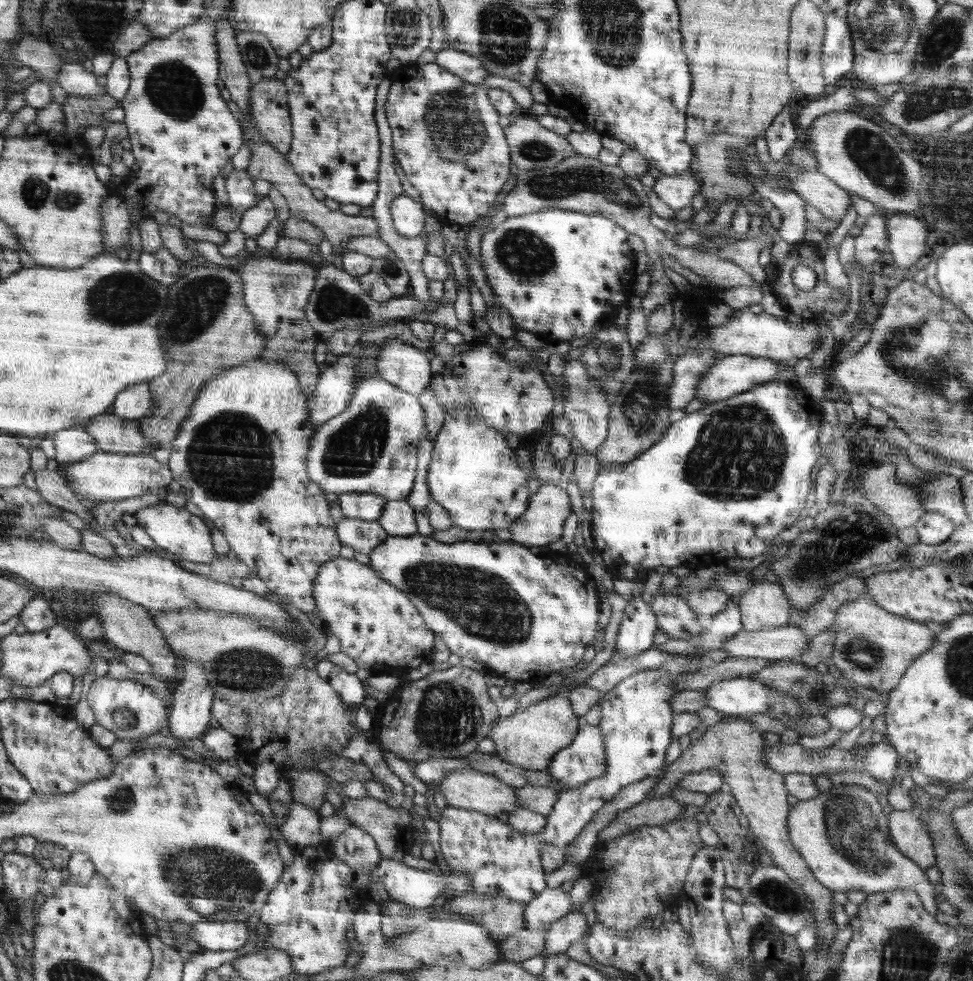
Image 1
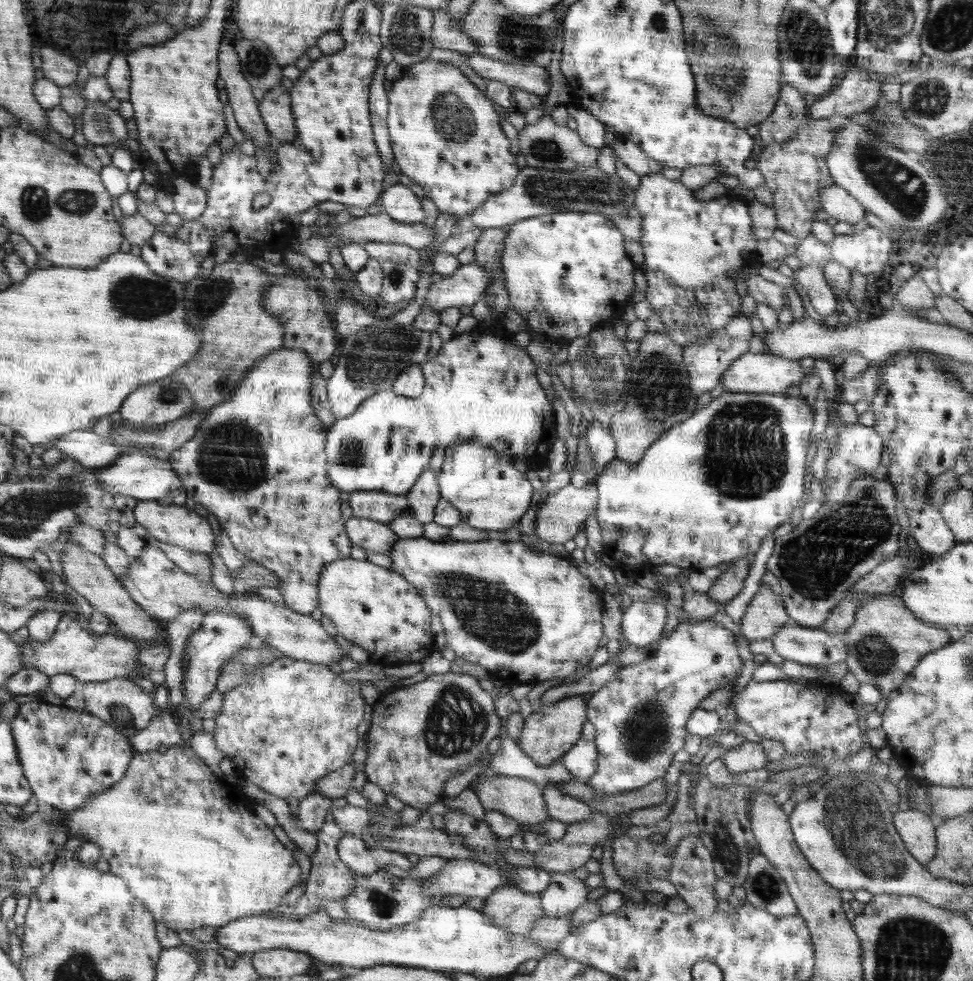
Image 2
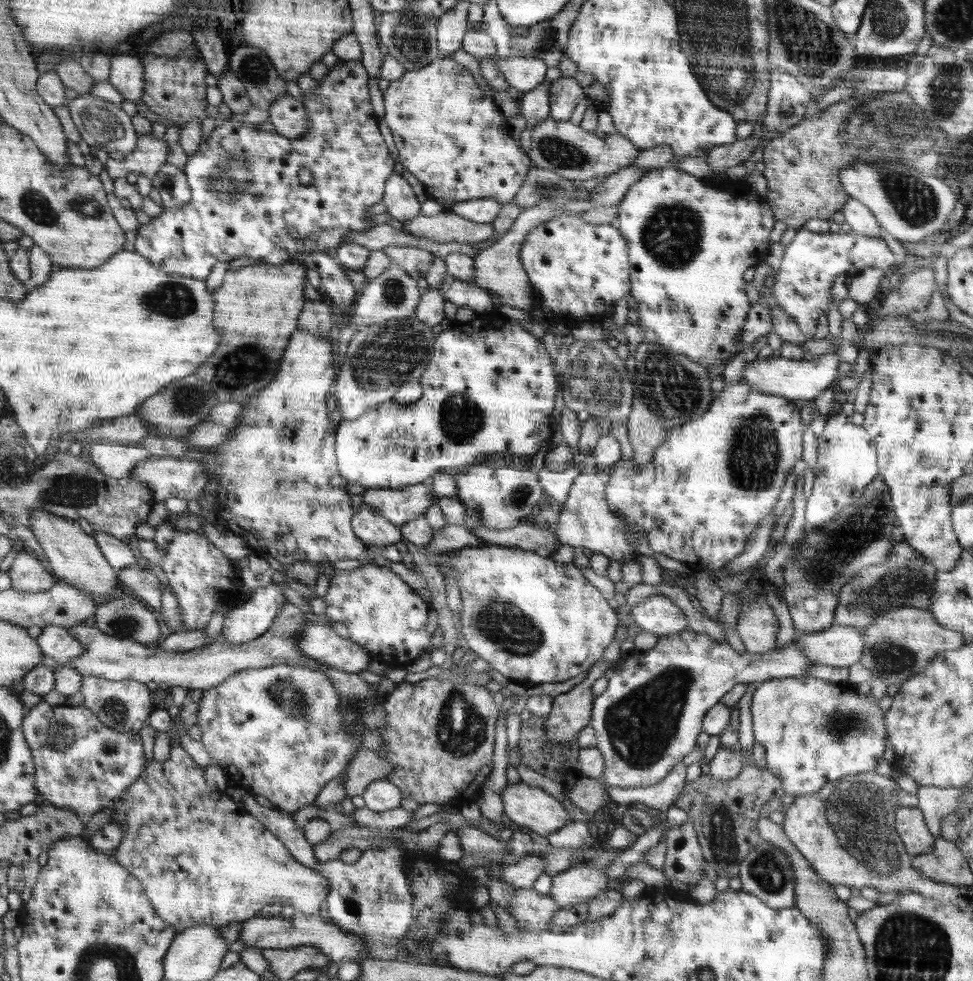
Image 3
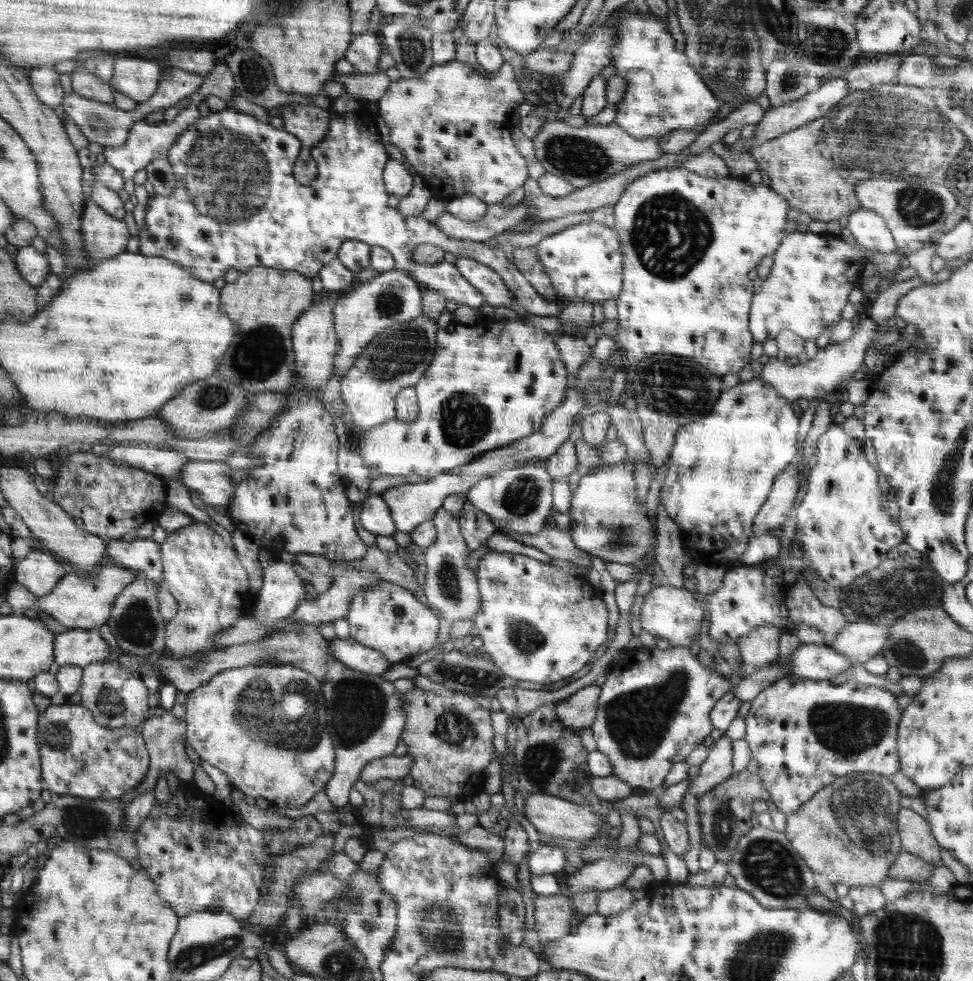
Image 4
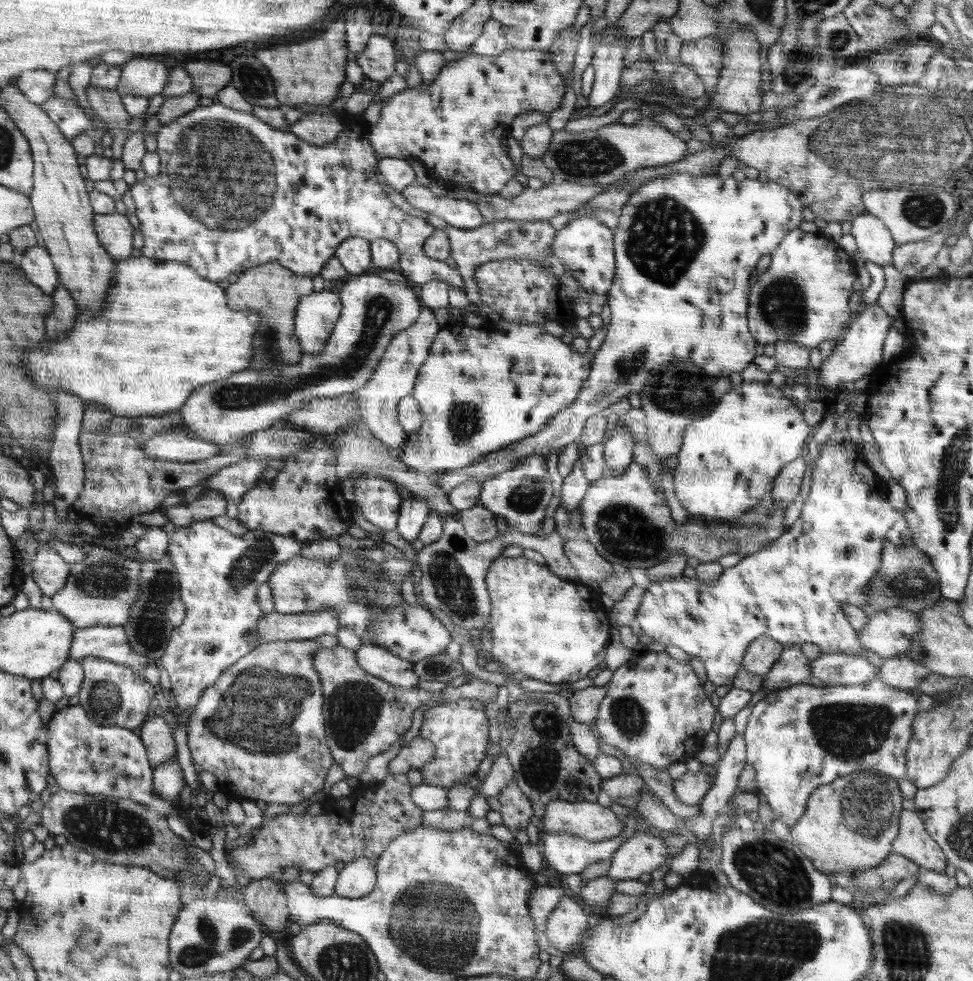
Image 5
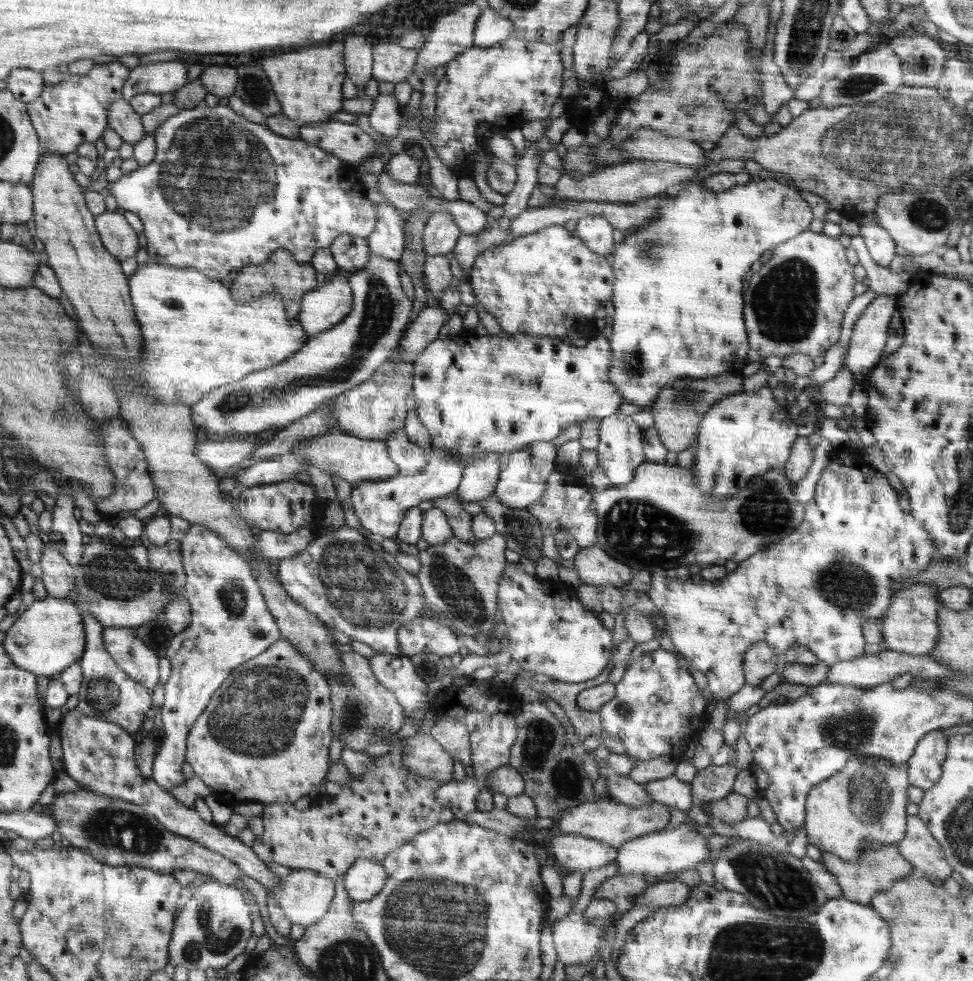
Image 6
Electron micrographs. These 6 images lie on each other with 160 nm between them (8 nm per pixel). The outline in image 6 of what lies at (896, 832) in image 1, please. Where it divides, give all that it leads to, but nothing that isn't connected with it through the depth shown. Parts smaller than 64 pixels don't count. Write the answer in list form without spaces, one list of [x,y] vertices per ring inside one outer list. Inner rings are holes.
[[[910,815],[904,838],[895,843],[899,853],[923,876],[936,876],[944,881],[952,874],[940,843],[932,836],[918,815]]]

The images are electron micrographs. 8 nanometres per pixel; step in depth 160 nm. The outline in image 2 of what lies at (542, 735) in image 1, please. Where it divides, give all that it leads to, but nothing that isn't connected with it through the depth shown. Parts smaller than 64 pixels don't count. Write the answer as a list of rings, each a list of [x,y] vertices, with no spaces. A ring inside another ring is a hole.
[[[579,695],[532,711],[523,722],[518,738],[517,745],[520,750],[540,766],[548,766],[558,761],[567,750],[574,746],[574,743],[581,739],[582,724],[587,721],[586,704],[582,695]]]

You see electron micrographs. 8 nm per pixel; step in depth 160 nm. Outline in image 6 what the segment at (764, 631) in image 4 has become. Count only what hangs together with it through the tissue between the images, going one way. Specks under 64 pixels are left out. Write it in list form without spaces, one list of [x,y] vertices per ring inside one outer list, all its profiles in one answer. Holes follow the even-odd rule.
[[[757,642],[743,656],[745,683],[758,686],[764,678],[774,673],[781,662],[781,656],[774,654],[769,644]]]

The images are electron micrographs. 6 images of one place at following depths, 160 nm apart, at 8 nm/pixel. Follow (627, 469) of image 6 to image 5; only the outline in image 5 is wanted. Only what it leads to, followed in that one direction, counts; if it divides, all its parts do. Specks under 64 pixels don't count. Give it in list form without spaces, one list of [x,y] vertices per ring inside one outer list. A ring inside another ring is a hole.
[[[618,416],[615,429],[610,437],[602,442],[604,446],[604,477],[618,476],[634,463],[634,446],[636,441],[624,420]]]

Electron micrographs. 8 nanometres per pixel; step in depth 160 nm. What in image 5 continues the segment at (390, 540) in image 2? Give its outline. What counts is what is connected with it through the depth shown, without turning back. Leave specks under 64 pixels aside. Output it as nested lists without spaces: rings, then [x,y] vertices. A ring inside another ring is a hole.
[[[365,475],[354,483],[354,508],[370,524],[382,530],[394,530],[400,516],[403,499],[392,480],[381,476]]]

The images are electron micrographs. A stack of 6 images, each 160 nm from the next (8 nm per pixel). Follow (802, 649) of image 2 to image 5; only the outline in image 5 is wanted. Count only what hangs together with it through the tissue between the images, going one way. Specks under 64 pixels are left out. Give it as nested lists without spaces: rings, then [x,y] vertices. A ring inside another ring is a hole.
[[[897,606],[869,616],[869,621],[857,630],[857,638],[864,653],[872,650],[889,659],[904,655],[921,628],[918,612]]]

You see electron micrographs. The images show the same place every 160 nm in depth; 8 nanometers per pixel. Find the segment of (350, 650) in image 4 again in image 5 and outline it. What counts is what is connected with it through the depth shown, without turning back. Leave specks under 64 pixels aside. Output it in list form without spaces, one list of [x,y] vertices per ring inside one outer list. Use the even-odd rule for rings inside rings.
[[[362,642],[355,654],[357,663],[376,678],[402,688],[418,688],[419,678],[413,670],[414,663],[408,659],[370,642]]]

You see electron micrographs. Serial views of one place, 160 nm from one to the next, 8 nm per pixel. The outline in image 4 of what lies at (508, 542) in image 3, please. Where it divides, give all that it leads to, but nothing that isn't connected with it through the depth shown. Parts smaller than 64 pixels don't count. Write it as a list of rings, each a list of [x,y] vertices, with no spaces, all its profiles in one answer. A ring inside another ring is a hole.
[[[546,525],[544,529],[534,534],[512,533],[511,537],[519,540],[522,544],[541,550],[542,553],[548,554],[554,559],[575,563],[585,568],[586,571],[592,569],[593,556],[575,546],[570,533],[562,529],[559,530],[555,525]]]

